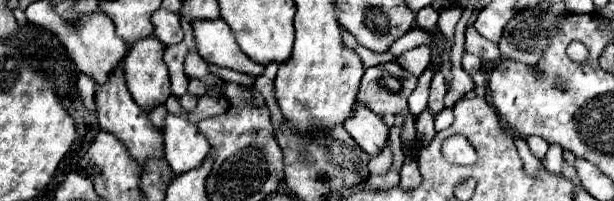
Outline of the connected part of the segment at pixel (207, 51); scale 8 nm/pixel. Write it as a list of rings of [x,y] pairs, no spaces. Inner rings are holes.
[[[221,18],[195,20],[191,22],[191,26],[193,26],[197,52],[205,62],[253,76],[259,76],[263,72],[261,64],[253,62],[247,54],[243,54],[231,28]]]

